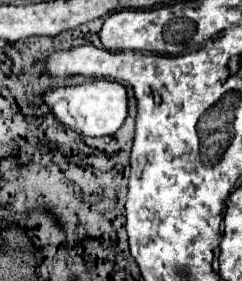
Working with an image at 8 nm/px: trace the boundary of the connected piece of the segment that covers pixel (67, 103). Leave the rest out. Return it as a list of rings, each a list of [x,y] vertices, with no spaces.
[[[95,80],[81,86],[49,90],[43,98],[61,124],[85,136],[111,136],[127,118],[127,90],[123,84],[113,80]]]

